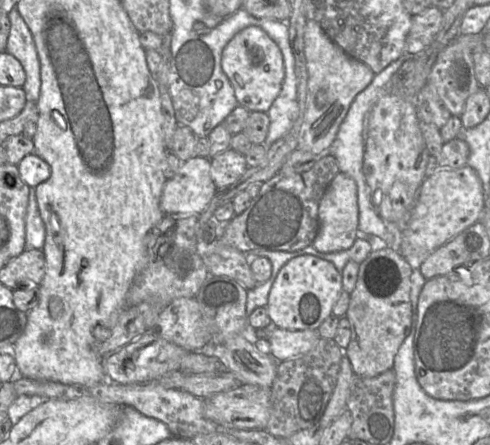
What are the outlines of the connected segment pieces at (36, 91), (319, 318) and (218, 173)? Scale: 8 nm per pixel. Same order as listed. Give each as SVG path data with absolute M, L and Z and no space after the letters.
M16 6L8 12L11 28L6 45L6 52L14 56L22 65L26 81L23 90L26 100L37 102L40 96L40 62L33 36Z
M310 254L298 256L290 259L278 272L269 292L267 314L280 329L317 330L332 314L342 290L342 274L332 262Z
M231 148L211 158L211 178L216 189L223 189L234 183L247 167L244 155Z

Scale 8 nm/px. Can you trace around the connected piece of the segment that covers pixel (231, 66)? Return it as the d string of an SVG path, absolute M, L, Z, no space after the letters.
M258 26L244 28L227 43L222 51L221 67L234 88L238 104L250 112L267 112L279 95L285 77L281 50Z

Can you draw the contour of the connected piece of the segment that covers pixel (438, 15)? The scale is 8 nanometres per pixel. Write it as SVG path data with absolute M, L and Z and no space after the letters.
M429 6L421 13L413 15L411 21L405 42L405 52L415 55L421 53L441 29L443 10L436 6Z

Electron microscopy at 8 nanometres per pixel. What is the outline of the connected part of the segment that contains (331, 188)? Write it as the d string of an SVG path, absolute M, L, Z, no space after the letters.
M339 171L328 185L318 208L319 230L312 246L319 252L330 253L347 250L355 239L358 229L357 185L347 174Z

